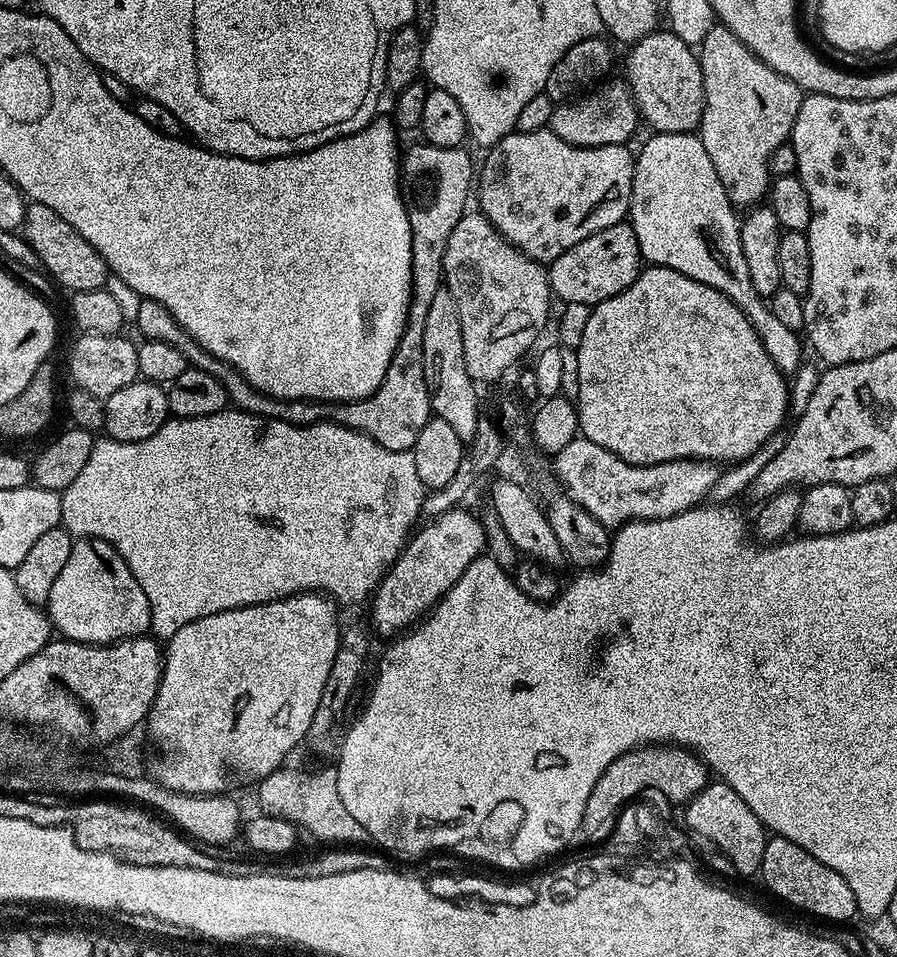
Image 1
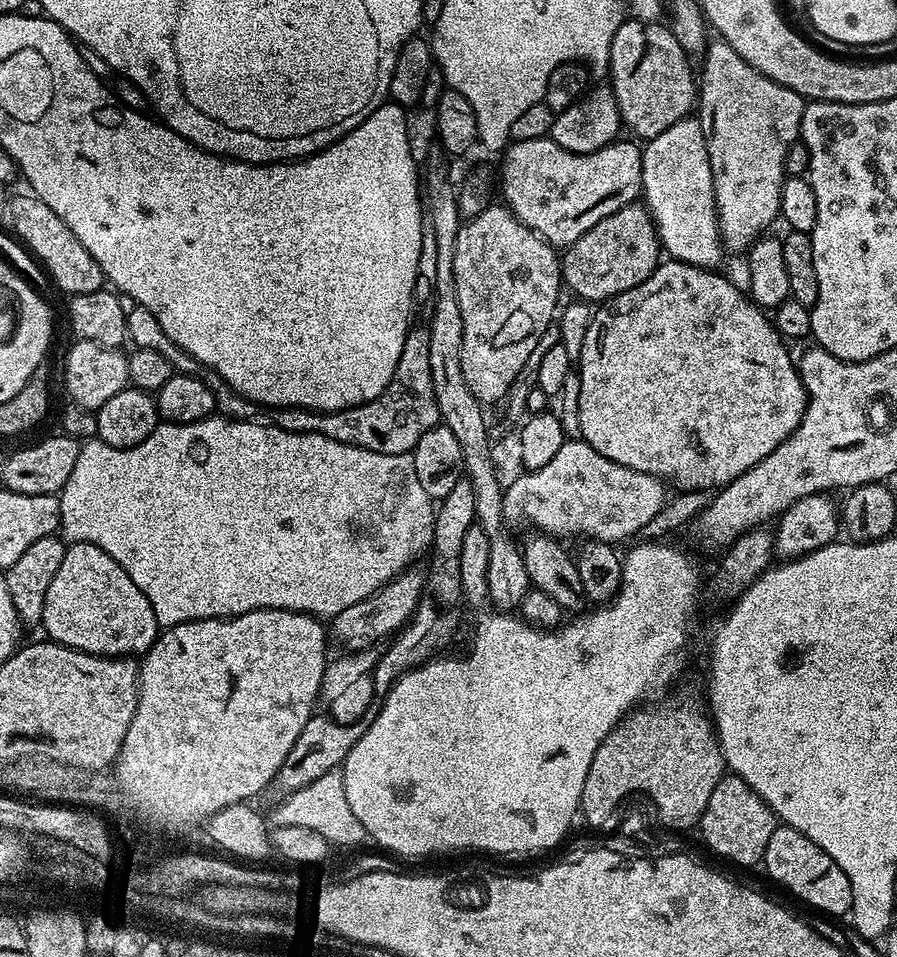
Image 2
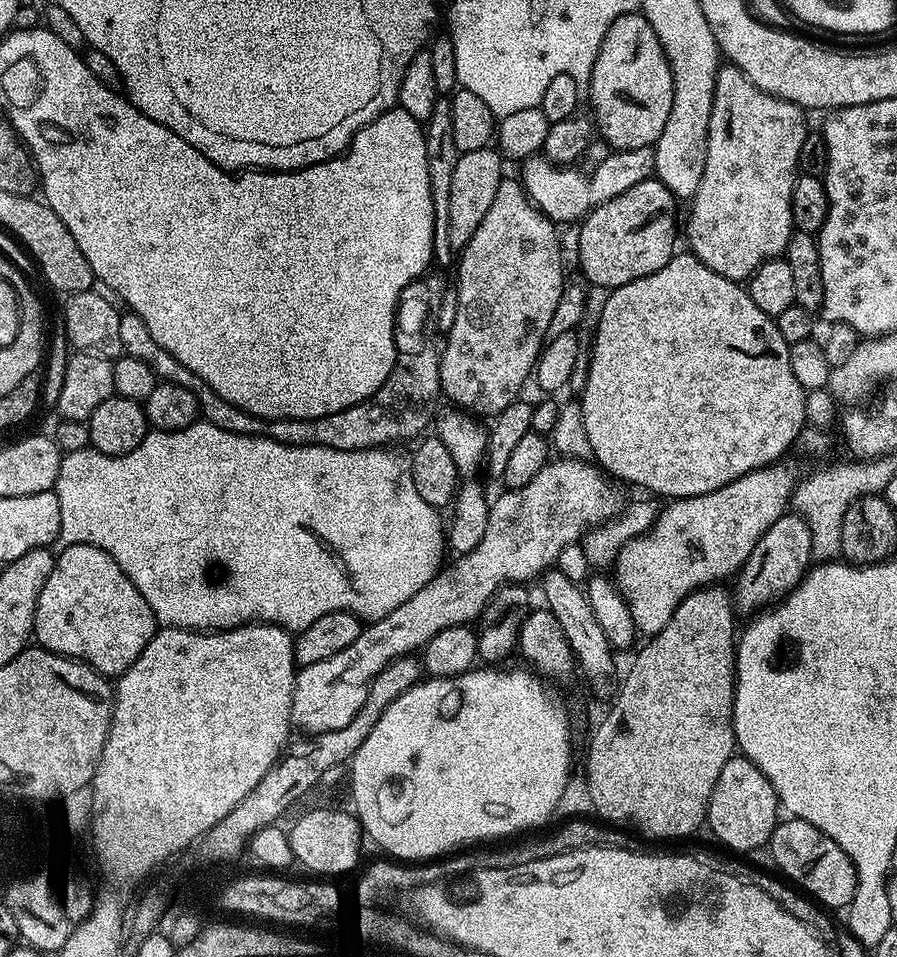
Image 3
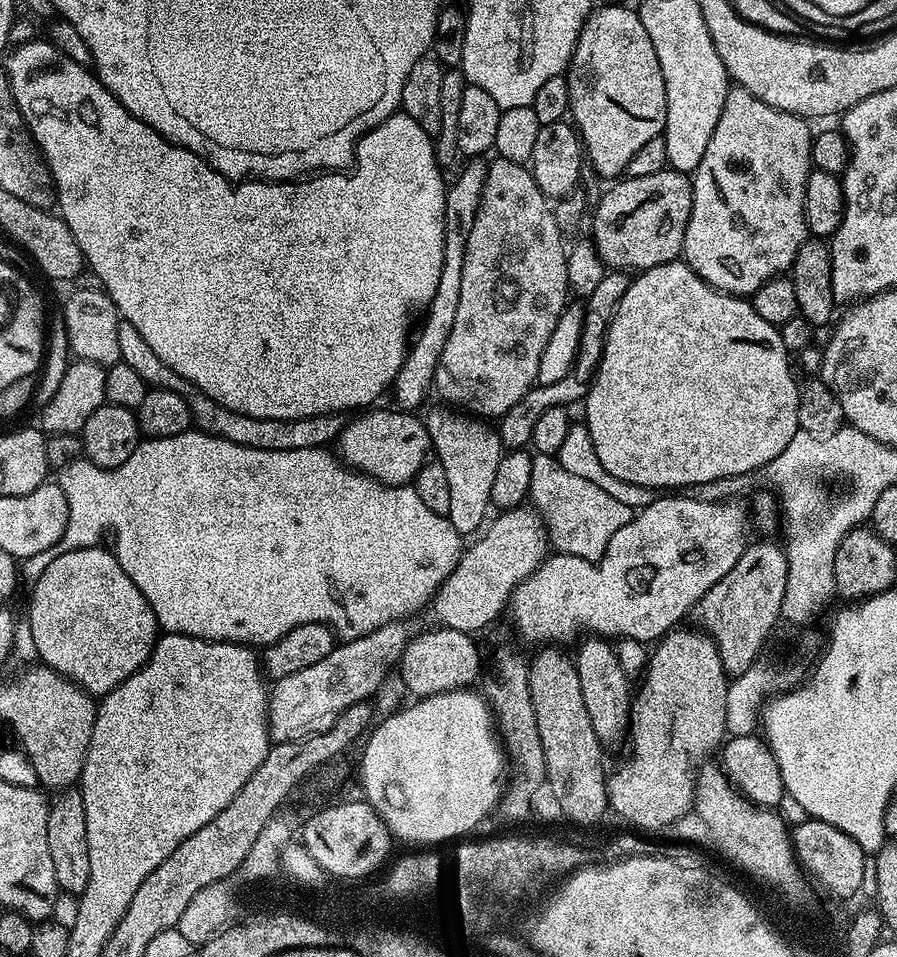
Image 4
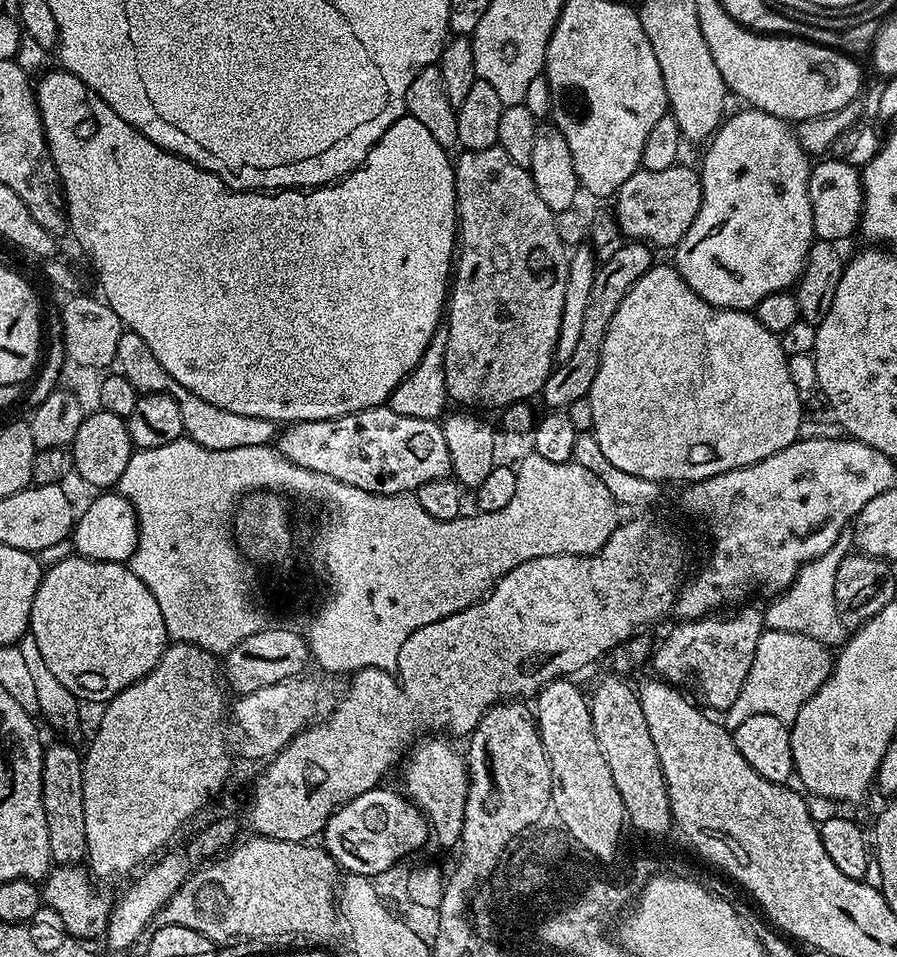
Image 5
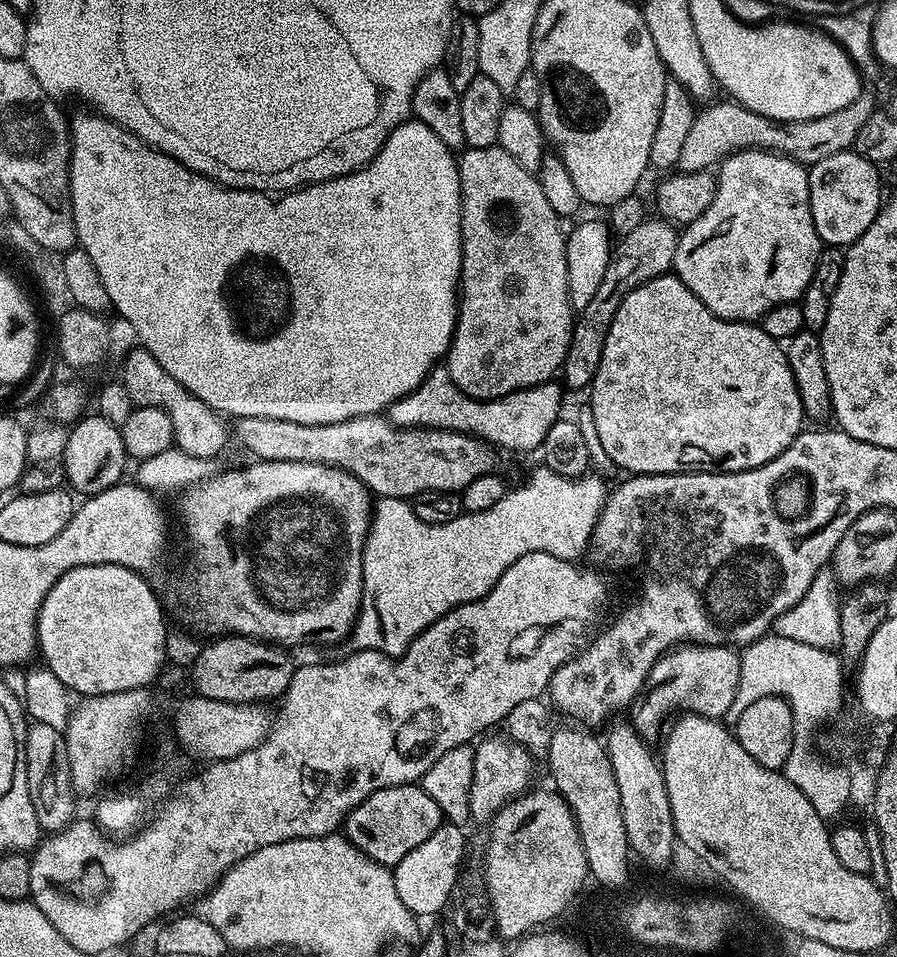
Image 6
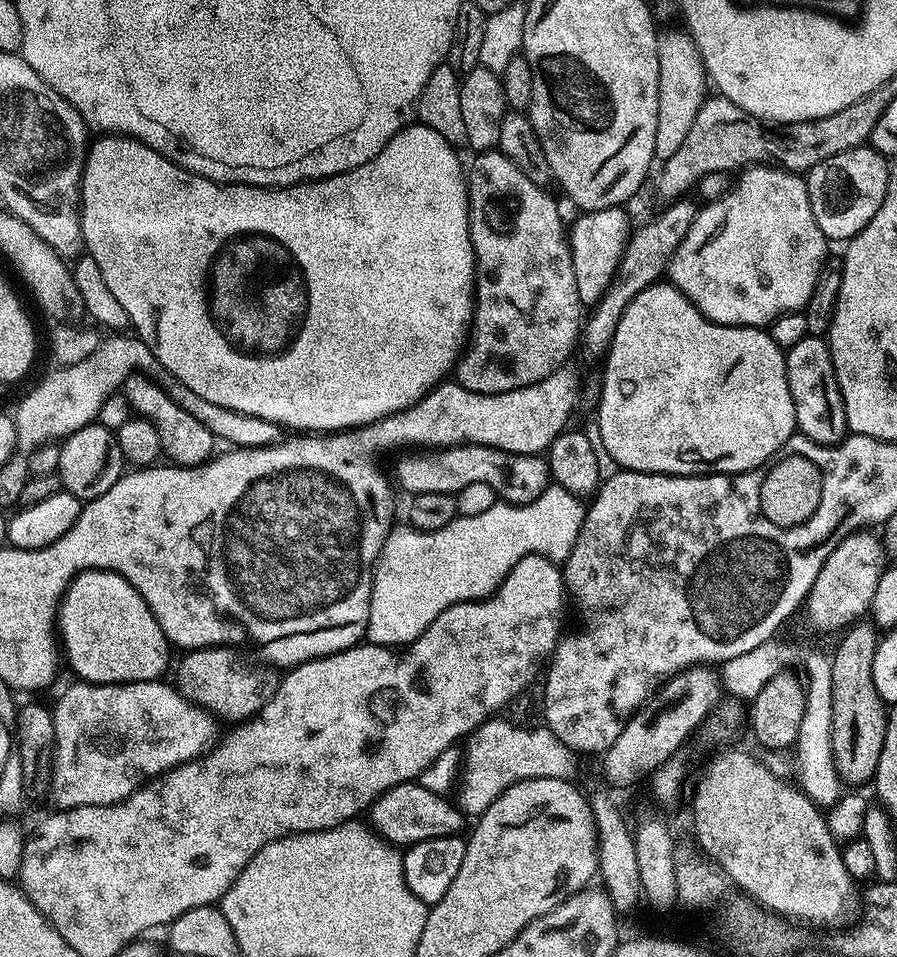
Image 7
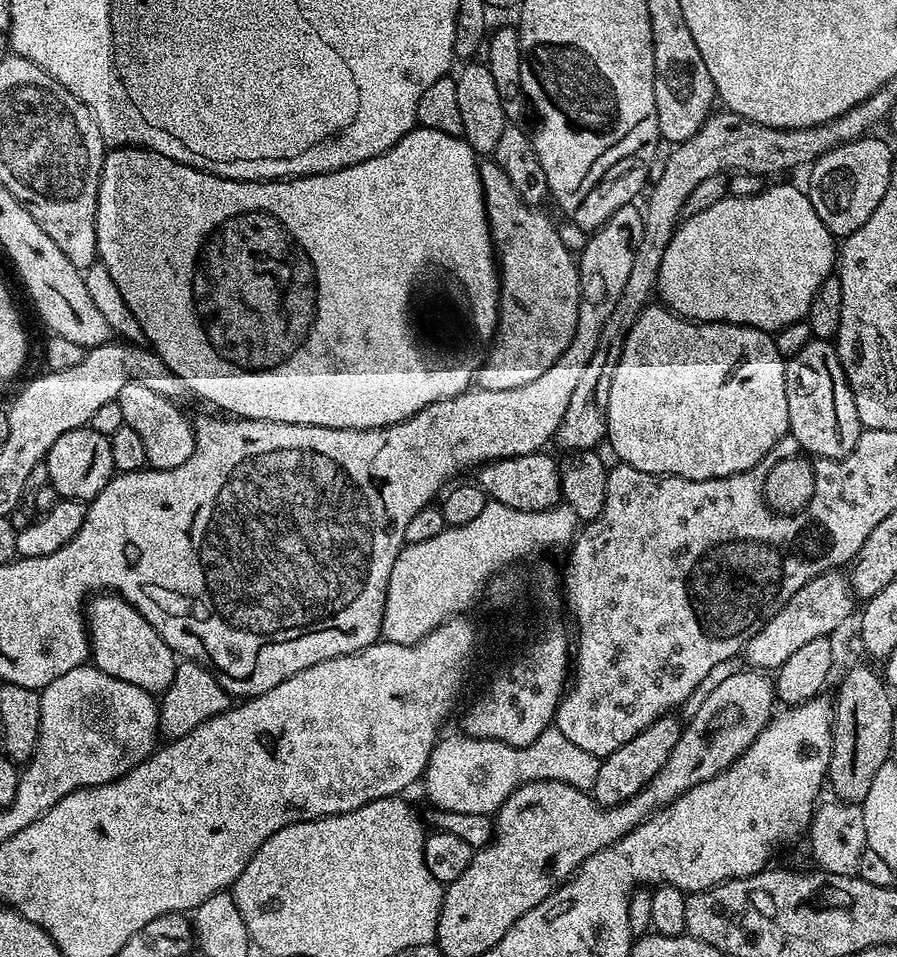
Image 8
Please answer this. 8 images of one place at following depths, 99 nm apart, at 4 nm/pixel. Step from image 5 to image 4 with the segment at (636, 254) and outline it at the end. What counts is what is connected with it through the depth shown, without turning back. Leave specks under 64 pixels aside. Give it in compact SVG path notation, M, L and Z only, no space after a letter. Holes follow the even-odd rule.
M624 270L605 271L604 277L594 292L583 301L584 306L584 333L580 336L580 345L576 348L576 361L572 364L572 369L565 376L557 378L553 384L548 384L545 388L541 386L533 387L532 391L522 394L519 402L514 402L506 414L499 417L498 431L501 445L508 450L520 450L531 441L534 434L535 423L542 414L546 413L550 407L562 407L567 409L570 404L579 405L588 395L588 389L592 383L592 378L600 369L600 359L604 353L604 338L608 335L608 323L612 321L612 315L616 313L618 302L622 302L622 294L632 285L633 277Z

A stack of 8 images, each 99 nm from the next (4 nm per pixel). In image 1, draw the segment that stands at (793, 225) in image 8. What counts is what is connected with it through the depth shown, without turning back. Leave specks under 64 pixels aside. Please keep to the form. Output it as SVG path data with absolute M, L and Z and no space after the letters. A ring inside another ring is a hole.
M716 23L706 34L698 46L698 55L704 79L704 113L698 129L702 146L706 146L706 154L710 154L710 162L714 162L714 170L718 170L718 178L722 178L722 186L733 205L759 205L770 191L770 158L778 146L789 143L805 93L790 78L766 66L722 23Z

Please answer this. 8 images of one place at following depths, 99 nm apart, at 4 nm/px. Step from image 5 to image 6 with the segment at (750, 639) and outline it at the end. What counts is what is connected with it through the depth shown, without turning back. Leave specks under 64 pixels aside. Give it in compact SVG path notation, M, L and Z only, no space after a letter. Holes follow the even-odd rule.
M694 643L677 646L671 652L660 656L648 675L649 685L660 685L657 688L649 687L643 699L635 705L636 713L630 717L632 727L644 741L653 742L652 740L661 739L662 729L673 714L681 712L693 716L706 716L709 720L724 718L728 711L733 711L737 703L740 658L741 653L727 644Z

